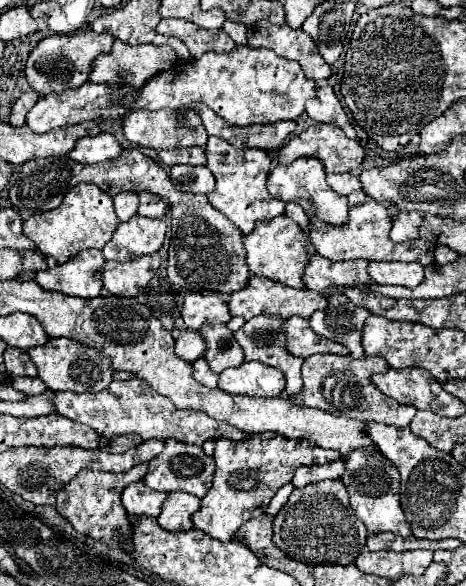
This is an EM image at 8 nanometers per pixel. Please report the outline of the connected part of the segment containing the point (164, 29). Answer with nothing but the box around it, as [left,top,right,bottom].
[156,19,236,59]

